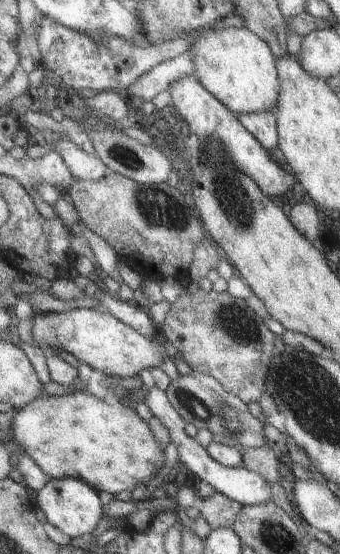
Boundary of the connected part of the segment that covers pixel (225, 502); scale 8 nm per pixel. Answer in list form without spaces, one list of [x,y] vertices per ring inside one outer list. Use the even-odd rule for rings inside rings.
[[[215,492],[206,499],[200,499],[198,504],[201,517],[206,519],[212,530],[230,528],[236,521],[242,506],[241,503],[220,492]]]

